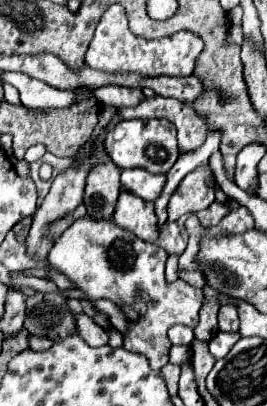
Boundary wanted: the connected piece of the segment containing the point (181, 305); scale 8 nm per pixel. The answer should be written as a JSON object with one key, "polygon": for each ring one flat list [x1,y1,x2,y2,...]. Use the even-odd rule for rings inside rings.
{"polygon":[[91,216,77,218,53,244,47,256,49,264,69,276,77,288,91,298,109,298,113,302,127,302,141,314,137,324,129,322,123,348,135,354,143,354,149,366,161,370,169,362,169,338,167,330,173,324,197,326,199,310,205,294,201,288,193,288,187,282,167,284,163,270,167,254,165,250,139,240,131,232,119,228,111,220,95,220],[141,290,141,294,137,294]]}

